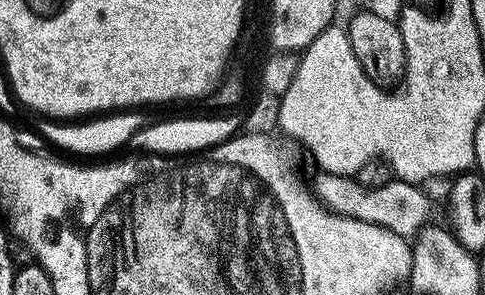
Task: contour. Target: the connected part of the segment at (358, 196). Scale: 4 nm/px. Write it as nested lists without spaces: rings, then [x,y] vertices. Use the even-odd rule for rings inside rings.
[[[319,174],[316,194],[330,210],[344,217],[376,223],[403,237],[417,235],[429,219],[430,199],[421,190],[421,186],[406,182],[401,177],[394,177],[390,182],[379,187],[365,187],[357,178],[349,175]]]

